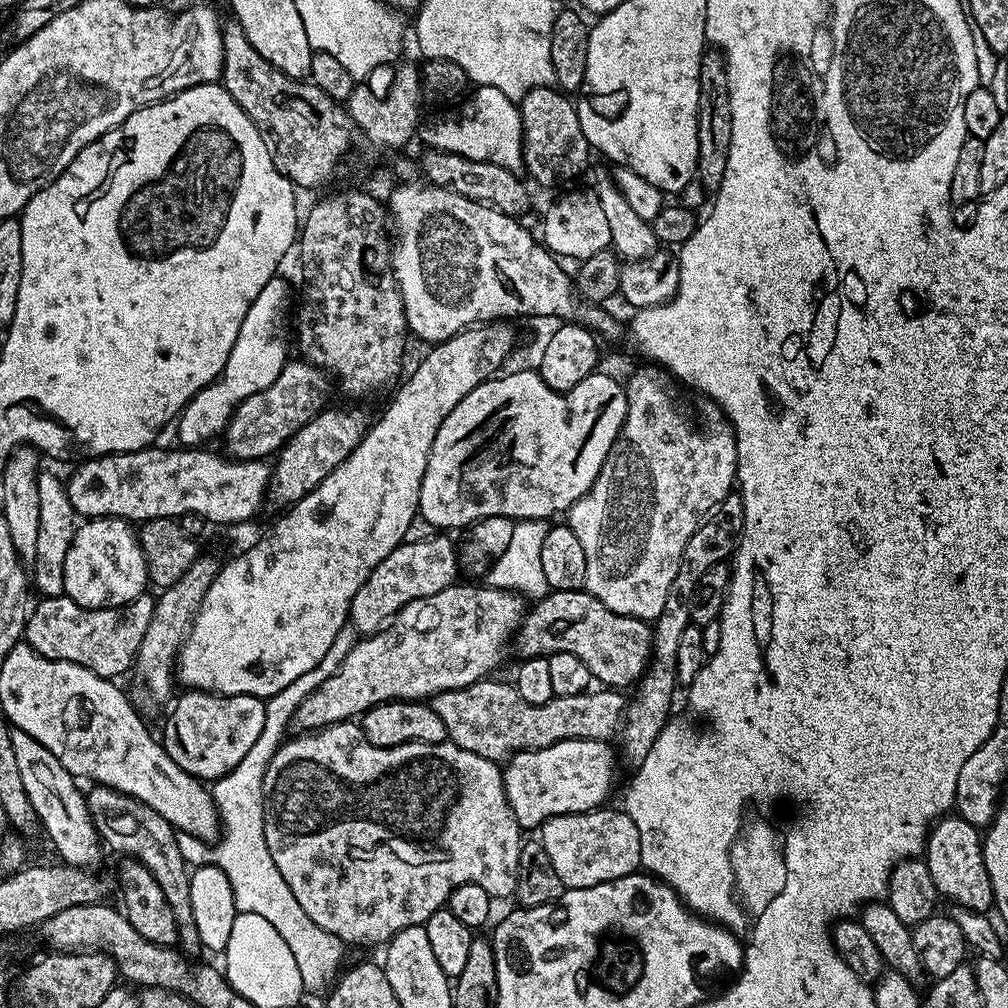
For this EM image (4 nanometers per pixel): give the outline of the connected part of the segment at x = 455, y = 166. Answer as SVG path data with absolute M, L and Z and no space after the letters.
M428 150L424 157L418 160L418 168L424 171L425 181L441 184L444 188L453 188L471 200L488 204L504 212L507 216L523 217L523 212L528 208L528 188L519 179L517 173L506 170L502 166L494 166L494 162L474 162L470 158L455 156L449 152Z

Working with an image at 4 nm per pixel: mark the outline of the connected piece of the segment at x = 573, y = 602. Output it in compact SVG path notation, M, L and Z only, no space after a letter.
M586 590L579 592L549 591L525 611L524 619L514 636L520 643L521 657L550 657L559 652L574 654L590 666L590 674L601 685L624 690L635 685L644 675L652 658L652 628L649 621L611 612L598 598Z

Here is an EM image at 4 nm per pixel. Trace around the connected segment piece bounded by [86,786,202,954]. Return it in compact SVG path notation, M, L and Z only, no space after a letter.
M92 786L87 789L88 809L92 815L92 825L105 845L108 844L116 852L125 857L135 858L154 874L158 886L162 886L162 894L166 902L170 902L170 910L174 910L174 922L178 926L178 944L185 953L201 951L198 938L198 926L194 926L194 910L190 906L190 871L189 861L178 850L177 831L158 810L150 810L141 800L122 794L113 788Z

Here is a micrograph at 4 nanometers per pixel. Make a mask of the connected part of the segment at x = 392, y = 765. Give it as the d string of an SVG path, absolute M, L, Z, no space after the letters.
M345 722L332 724L328 728L300 734L297 740L289 739L280 745L274 754L270 766L264 775L264 829L266 830L266 846L270 846L270 858L274 858L274 866L286 878L286 886L294 890L294 898L298 898L298 906L310 914L310 919L322 930L334 934L345 945L380 944L387 945L392 937L397 936L415 924L423 926L439 908L447 905L450 894L463 884L477 884L494 898L511 897L518 882L518 866L520 865L520 845L522 829L514 818L512 807L508 805L502 768L497 761L487 760L470 750L462 750L462 746L451 742L431 744L430 742L406 742L402 746L374 746L364 736L359 723Z

